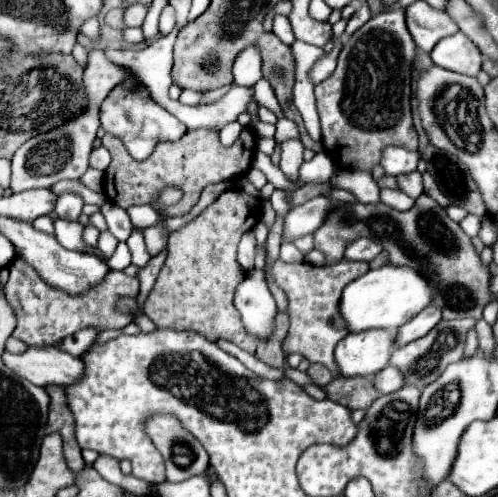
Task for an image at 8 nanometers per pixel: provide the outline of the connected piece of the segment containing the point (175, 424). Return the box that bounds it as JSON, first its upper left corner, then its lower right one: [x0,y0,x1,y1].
[144,413,208,481]

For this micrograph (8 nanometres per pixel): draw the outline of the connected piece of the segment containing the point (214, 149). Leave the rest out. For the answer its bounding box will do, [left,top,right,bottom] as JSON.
[101,129,254,217]

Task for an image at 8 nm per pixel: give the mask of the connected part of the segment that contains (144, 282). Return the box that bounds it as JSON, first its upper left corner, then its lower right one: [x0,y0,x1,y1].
[137,246,167,308]

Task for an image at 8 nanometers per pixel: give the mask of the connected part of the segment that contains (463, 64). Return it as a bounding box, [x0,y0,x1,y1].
[430,31,482,75]

